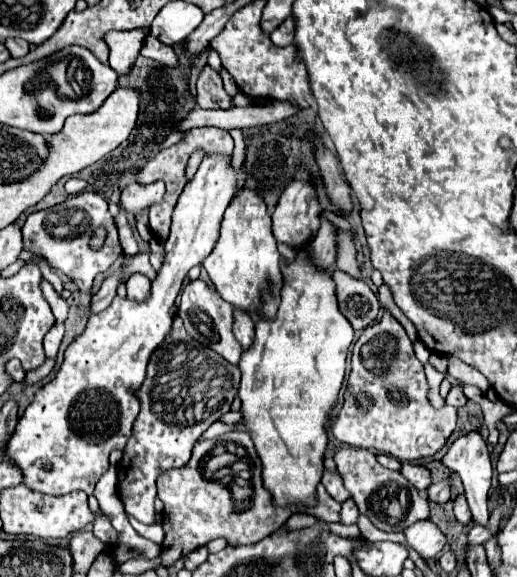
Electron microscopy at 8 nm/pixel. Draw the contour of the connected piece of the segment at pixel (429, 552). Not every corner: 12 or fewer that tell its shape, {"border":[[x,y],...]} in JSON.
{"border":[[428,519],[402,531],[424,559],[446,545],[442,531]]}

